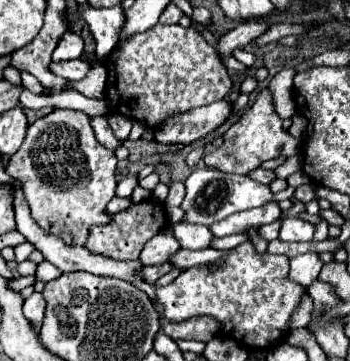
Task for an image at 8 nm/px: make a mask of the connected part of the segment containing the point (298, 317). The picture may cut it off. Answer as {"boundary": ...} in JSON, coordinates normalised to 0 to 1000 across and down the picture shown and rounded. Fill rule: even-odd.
{"boundary":[[[869,812],[863,823],[863,839],[851,845],[851,861],[840,861],[834,873],[834,889],[829,889],[829,906],[823,917],[840,917],[840,911],[874,911],[891,889],[891,861],[897,861],[897,839],[891,839],[891,823],[880,812]]]}

